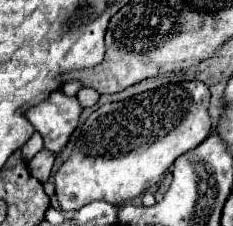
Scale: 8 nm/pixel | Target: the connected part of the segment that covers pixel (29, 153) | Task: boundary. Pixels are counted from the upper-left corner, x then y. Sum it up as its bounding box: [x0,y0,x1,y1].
[21,132,43,162]

